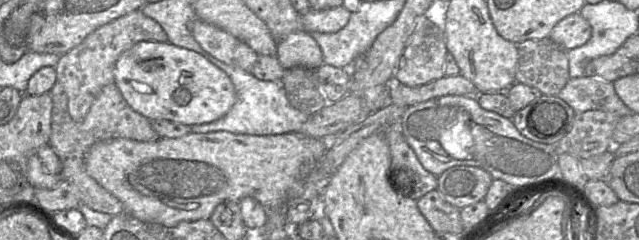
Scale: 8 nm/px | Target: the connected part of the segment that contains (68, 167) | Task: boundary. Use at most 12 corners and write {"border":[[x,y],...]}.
{"border":[[56,82],[49,144],[81,204],[112,216],[121,201],[88,175],[101,141],[160,138],[115,83],[74,121]]}

